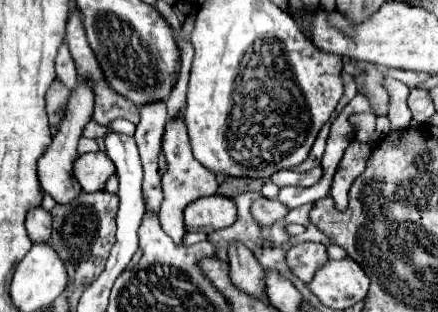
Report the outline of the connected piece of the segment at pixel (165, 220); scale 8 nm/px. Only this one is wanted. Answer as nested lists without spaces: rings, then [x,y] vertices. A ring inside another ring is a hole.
[[[177,115],[173,119],[167,119],[167,127],[163,133],[163,143],[161,151],[167,161],[167,173],[161,177],[161,189],[163,189],[163,203],[159,207],[159,221],[163,231],[177,243],[181,245],[181,237],[185,235],[183,227],[183,209],[205,195],[215,195],[217,193],[217,179],[213,171],[207,171],[193,155],[191,155],[191,143],[187,139],[187,125],[183,123],[183,115]]]

